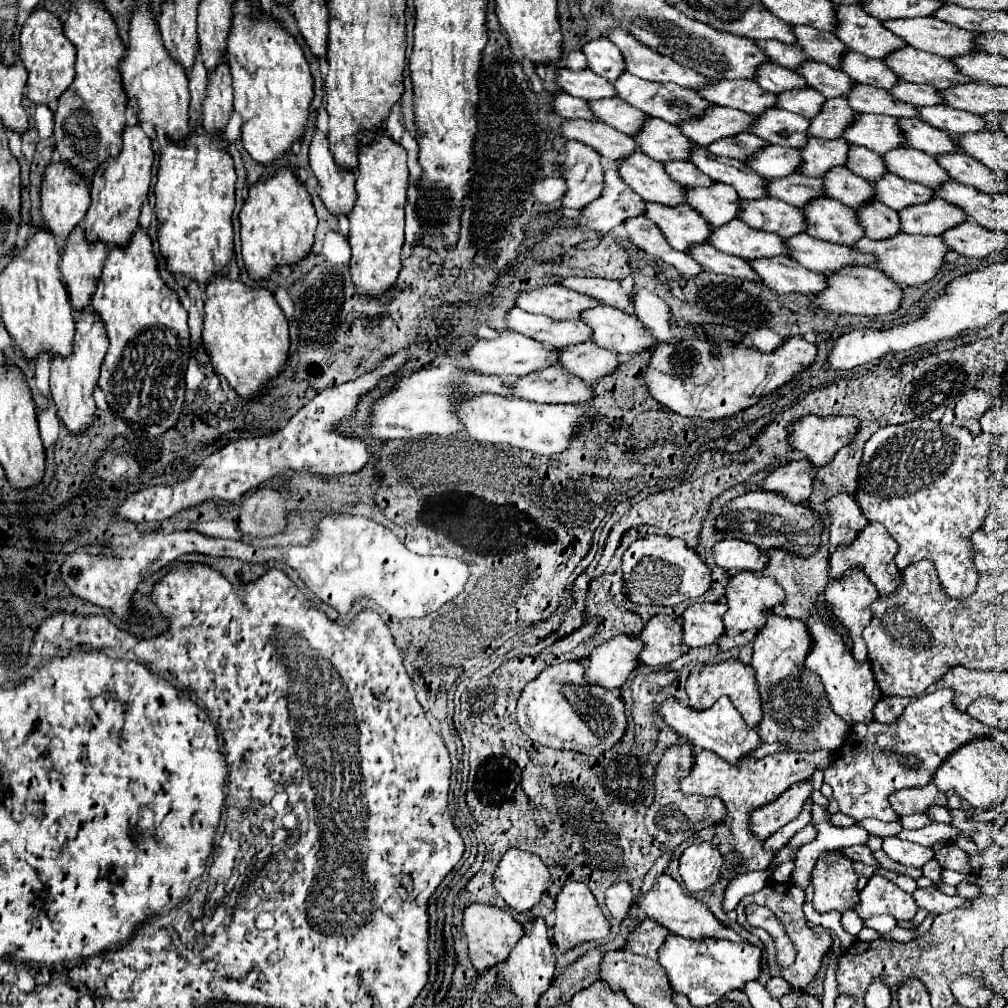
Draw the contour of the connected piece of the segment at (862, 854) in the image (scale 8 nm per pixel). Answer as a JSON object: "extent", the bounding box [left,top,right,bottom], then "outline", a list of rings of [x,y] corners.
{"extent":[837,845,880,869],"outline":[[[855,845],[847,848],[837,849],[845,857],[849,858],[852,862],[859,861],[873,866],[875,869],[880,868],[879,863],[873,858],[872,852],[867,845]]]}

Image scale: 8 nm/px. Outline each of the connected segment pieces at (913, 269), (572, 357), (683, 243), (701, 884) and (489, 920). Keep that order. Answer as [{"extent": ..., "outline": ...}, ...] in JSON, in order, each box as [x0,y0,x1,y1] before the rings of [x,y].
[{"extent":[853,233,951,287],"outline":[[[897,233],[891,239],[885,241],[871,241],[863,237],[859,243],[853,245],[859,251],[873,253],[877,257],[877,269],[881,269],[885,275],[889,275],[893,281],[897,281],[903,287],[917,287],[927,281],[931,281],[937,271],[945,265],[945,257],[951,251],[941,237],[931,237],[931,235],[907,235],[907,233]]]},{"extent":[559,343,621,383],"outline":[[[583,343],[559,349],[559,363],[565,365],[571,375],[595,383],[597,379],[617,371],[621,359],[617,353],[597,347],[595,343]]]},{"extent":[645,203,713,251],"outline":[[[659,203],[645,205],[645,217],[649,217],[663,231],[667,243],[677,251],[689,251],[695,245],[709,243],[713,227],[693,207],[667,207]]]},{"extent":[679,843,723,891],"outline":[[[711,843],[689,845],[681,855],[679,873],[689,891],[703,891],[717,883],[723,861],[723,855]]]},{"extent":[463,903,523,973],"outline":[[[481,903],[469,905],[465,909],[463,927],[465,927],[465,935],[469,939],[469,953],[473,959],[473,967],[479,973],[485,973],[495,963],[501,963],[503,959],[507,959],[507,955],[511,953],[515,943],[523,937],[523,925],[517,923],[509,911],[495,907],[495,905],[481,905]]]}]

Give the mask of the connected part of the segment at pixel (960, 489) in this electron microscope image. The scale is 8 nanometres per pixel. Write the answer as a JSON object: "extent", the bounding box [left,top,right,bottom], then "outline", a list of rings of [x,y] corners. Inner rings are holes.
{"extent":[855,419,1003,599],"outline":[[[915,419],[909,423],[909,447],[865,447],[863,453],[861,489],[857,489],[855,495],[863,515],[869,521],[883,523],[889,535],[899,543],[895,563],[901,571],[921,559],[933,561],[945,593],[953,599],[969,597],[977,587],[979,577],[969,553],[969,535],[981,527],[991,511],[995,495],[1003,489],[1003,477],[991,469],[995,445],[997,439],[987,433],[973,437],[965,427]]]}

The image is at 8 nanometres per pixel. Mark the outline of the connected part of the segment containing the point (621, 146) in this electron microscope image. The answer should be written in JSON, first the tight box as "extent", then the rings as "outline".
{"extent":[561,121,639,161],"outline":[[[563,121],[561,131],[567,139],[581,141],[585,145],[591,145],[599,155],[611,161],[623,161],[631,153],[639,151],[639,145],[631,135],[623,135],[621,131],[601,123],[601,121]]]}

